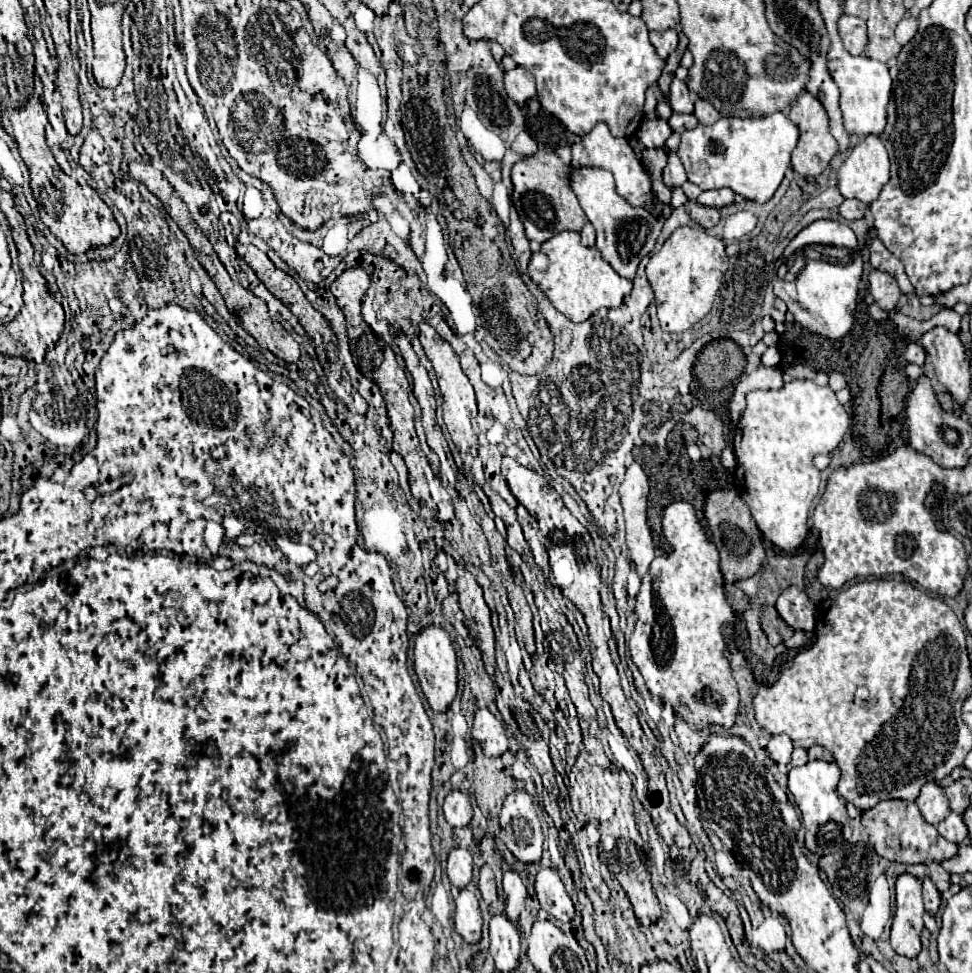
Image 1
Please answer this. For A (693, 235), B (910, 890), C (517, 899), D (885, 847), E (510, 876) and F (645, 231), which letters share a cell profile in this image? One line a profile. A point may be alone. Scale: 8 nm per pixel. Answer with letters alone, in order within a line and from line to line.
A
B
C E
D
F

